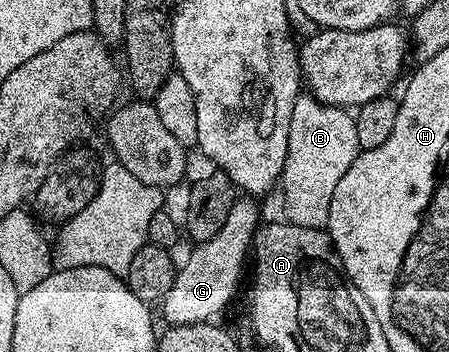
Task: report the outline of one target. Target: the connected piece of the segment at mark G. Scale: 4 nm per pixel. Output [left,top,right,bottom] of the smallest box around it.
[162,198,261,325]

